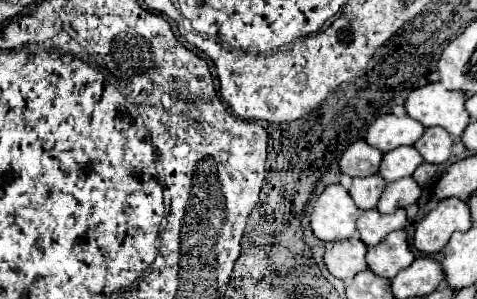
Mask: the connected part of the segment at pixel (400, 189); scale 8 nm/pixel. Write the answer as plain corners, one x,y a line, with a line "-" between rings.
404,177
400,181
392,181
386,185
386,191
382,193
380,201
378,201
378,211
380,213
396,213
400,207
408,207
412,203
416,203
420,199
420,185
416,185
416,181
412,177

